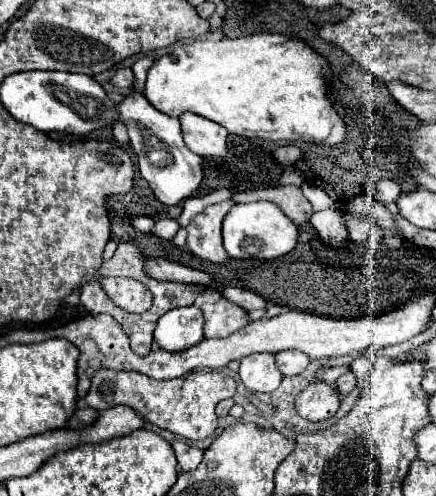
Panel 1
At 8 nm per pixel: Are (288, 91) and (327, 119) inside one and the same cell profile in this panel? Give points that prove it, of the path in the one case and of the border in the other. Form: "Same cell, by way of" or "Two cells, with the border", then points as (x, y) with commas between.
Same cell, by way of (322, 125)

